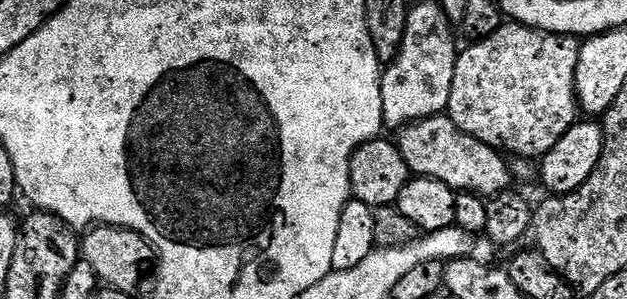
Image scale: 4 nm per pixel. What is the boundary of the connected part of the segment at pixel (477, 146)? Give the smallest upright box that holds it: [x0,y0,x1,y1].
[397,115,512,198]

